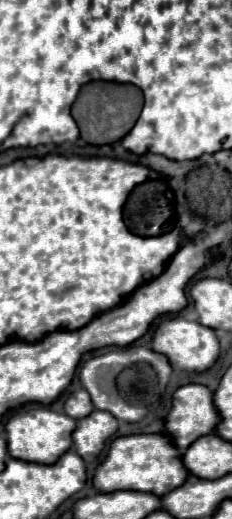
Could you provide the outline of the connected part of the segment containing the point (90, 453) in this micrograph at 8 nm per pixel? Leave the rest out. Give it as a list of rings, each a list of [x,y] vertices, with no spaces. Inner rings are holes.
[[[93,410],[89,416],[77,420],[77,428],[73,432],[73,446],[75,452],[85,460],[93,462],[109,436],[113,436],[117,430],[117,420],[103,410]]]

